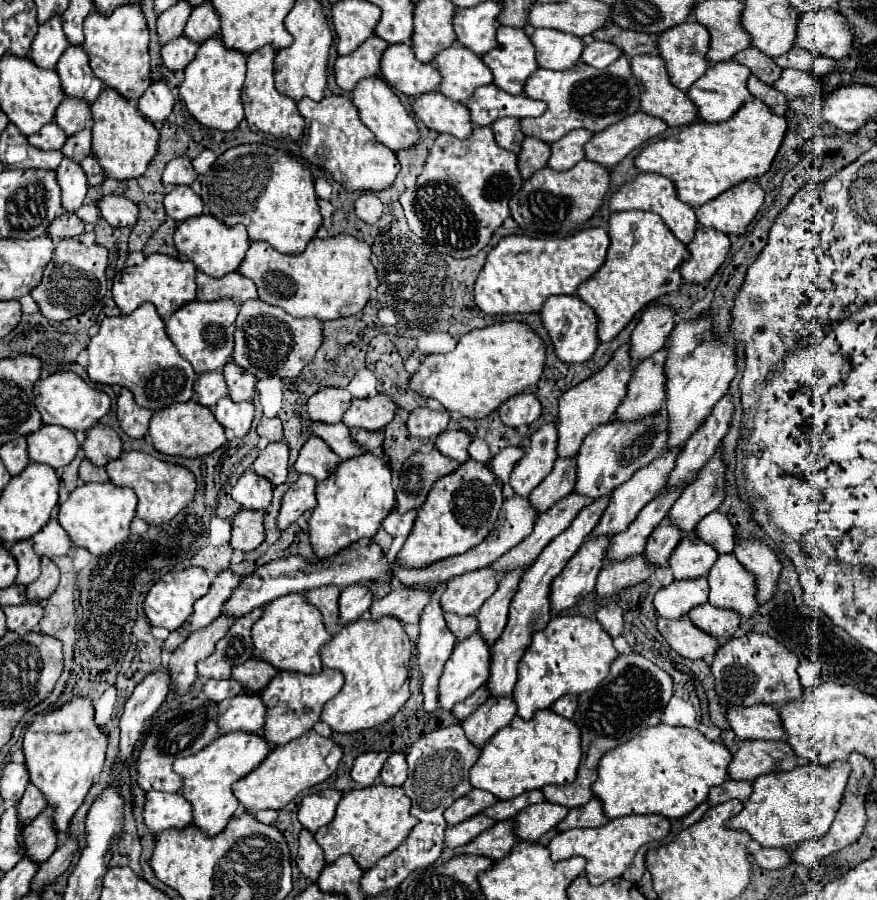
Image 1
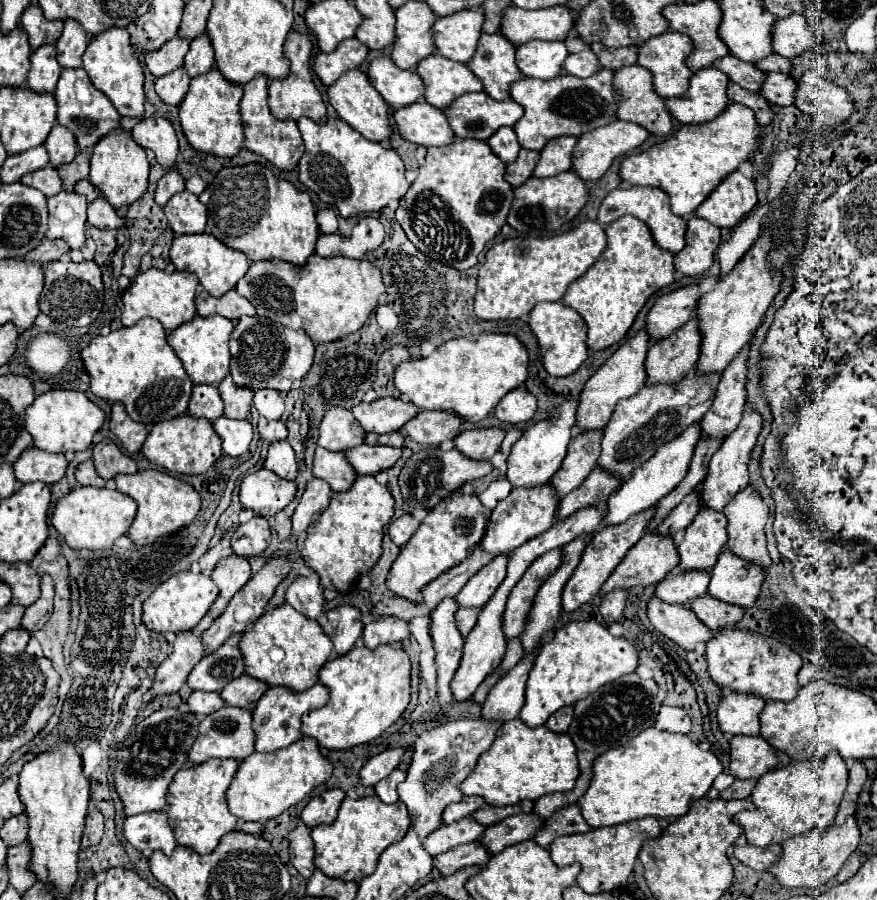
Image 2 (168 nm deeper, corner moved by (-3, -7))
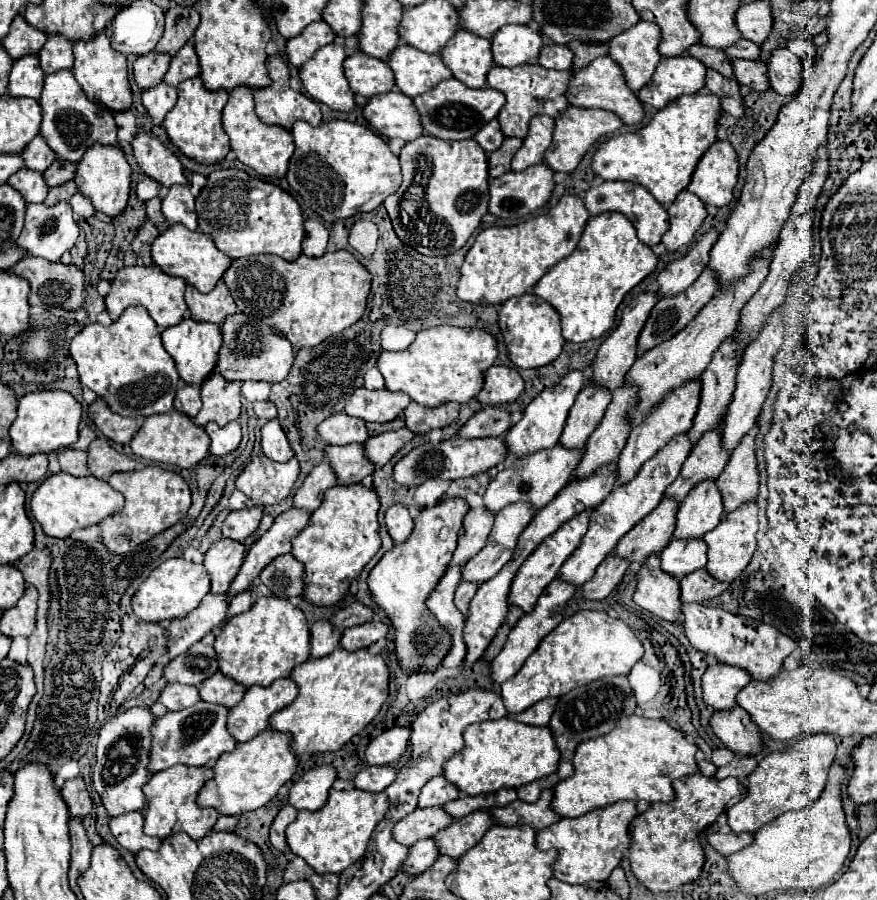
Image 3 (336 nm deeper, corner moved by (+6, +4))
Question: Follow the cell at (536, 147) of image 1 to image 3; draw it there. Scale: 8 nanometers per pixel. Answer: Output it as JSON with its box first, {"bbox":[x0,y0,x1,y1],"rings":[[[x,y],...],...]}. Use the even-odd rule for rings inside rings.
{"bbox":[489,137,523,177],"rings":[[[509,137],[497,151],[489,153],[489,177],[499,177],[511,171],[511,159],[521,149],[521,143],[523,141],[517,137]]]}

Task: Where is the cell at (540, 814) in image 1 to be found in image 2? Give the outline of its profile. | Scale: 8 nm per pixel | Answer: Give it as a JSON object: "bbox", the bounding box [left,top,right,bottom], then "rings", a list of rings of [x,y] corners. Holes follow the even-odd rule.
{"bbox":[480,814,542,854],"rings":[[[516,814],[508,816],[508,820],[500,820],[500,824],[488,826],[484,836],[480,836],[480,844],[488,848],[490,854],[504,850],[506,846],[530,840],[536,828],[542,826],[542,818],[536,814]]]}

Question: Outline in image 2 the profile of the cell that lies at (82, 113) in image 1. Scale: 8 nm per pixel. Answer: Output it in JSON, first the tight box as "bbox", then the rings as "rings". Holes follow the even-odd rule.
{"bbox":[46,124,78,168],"rings":[[[56,124],[52,128],[52,132],[48,134],[46,142],[46,152],[48,152],[48,164],[52,168],[58,168],[62,164],[68,164],[74,160],[76,152],[78,152],[78,146],[76,146],[76,140],[72,138],[72,132],[68,132],[68,128]]]}

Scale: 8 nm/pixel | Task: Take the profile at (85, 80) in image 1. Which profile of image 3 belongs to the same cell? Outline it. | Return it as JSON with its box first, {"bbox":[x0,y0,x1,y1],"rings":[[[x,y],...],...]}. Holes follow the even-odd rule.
{"bbox":[39,69,117,163],"rings":[[[63,69],[47,75],[39,103],[43,109],[41,135],[47,139],[49,147],[57,153],[57,159],[77,163],[93,143],[97,141],[103,145],[117,143],[117,125],[113,121],[113,113],[105,109],[101,103],[91,101],[83,93],[81,85],[73,77],[73,71]]]}

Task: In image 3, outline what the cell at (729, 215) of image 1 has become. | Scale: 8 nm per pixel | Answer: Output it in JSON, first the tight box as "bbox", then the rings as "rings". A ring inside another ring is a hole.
{"bbox":[687,141,739,207],"rings":[[[717,141],[699,161],[687,191],[695,193],[705,205],[725,207],[733,199],[737,173],[739,161],[735,149],[727,141]]]}

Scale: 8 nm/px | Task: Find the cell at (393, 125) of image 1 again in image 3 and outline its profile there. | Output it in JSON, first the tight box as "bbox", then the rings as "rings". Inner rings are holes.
{"bbox":[299,39,357,113],"rings":[[[335,39],[335,43],[319,49],[319,55],[315,53],[315,57],[301,67],[299,75],[307,93],[315,101],[329,105],[335,111],[351,113],[357,103],[345,77],[345,57],[343,39]]]}

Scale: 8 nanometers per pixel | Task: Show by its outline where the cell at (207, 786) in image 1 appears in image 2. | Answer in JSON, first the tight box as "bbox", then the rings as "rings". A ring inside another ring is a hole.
{"bbox":[168,760,236,854],"rings":[[[208,760],[206,764],[180,770],[168,786],[168,824],[172,824],[176,842],[198,854],[210,854],[226,832],[236,828],[236,818],[226,806],[226,790],[236,774],[236,760]]]}

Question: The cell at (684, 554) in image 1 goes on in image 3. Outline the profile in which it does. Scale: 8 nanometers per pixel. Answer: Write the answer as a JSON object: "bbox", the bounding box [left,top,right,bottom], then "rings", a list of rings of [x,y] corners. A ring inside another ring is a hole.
{"bbox":[675,481,723,539],"rings":[[[701,481],[679,505],[675,539],[703,539],[723,519],[721,493],[715,481]]]}

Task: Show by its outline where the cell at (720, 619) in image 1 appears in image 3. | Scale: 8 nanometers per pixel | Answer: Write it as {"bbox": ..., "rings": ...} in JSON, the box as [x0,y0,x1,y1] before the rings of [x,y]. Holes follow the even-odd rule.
{"bbox":[681,569,727,603],"rings":[[[705,569],[683,577],[681,581],[681,601],[683,603],[703,603],[715,599],[717,595],[725,593],[727,585],[715,581]]]}

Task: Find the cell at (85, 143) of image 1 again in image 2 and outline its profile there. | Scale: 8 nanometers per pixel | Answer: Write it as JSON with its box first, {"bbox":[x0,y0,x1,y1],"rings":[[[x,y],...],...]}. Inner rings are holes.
{"bbox":[58,152,90,192],"rings":[[[78,152],[78,156],[70,164],[60,166],[58,174],[62,176],[60,180],[62,180],[62,186],[64,186],[66,192],[74,190],[74,184],[88,176],[88,162],[90,162],[90,154],[88,152]]]}

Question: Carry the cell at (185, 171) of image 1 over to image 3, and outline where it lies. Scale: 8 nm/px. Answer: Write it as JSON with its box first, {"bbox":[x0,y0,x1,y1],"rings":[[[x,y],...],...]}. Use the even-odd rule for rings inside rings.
{"bbox":[137,175,161,201],"rings":[[[145,175],[139,177],[139,185],[137,185],[139,201],[149,201],[149,199],[157,197],[159,191],[161,191],[161,185],[157,185],[157,181],[153,181],[151,177],[145,177]]]}

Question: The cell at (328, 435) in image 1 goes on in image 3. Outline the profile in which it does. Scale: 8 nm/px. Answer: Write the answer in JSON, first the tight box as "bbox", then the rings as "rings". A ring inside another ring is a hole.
{"bbox":[363,429,415,467],"rings":[[[399,429],[399,431],[387,431],[381,433],[377,437],[369,437],[363,443],[365,449],[365,457],[375,465],[375,467],[383,467],[387,461],[391,461],[391,457],[407,443],[415,437],[415,433],[411,433],[409,429]]]}

